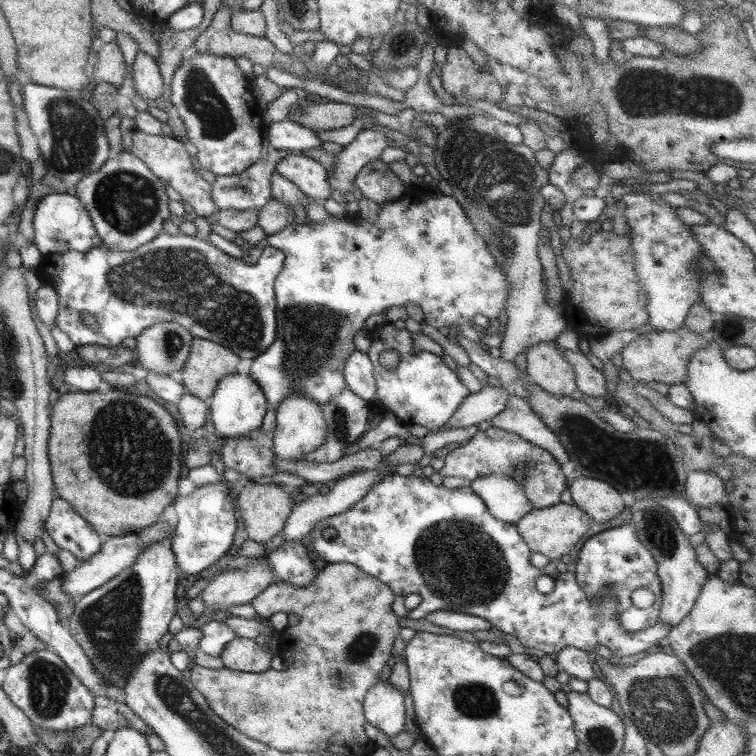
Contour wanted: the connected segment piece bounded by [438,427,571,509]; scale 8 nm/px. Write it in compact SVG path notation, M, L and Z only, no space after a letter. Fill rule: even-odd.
M490 427L477 434L444 457L444 467L438 472L444 477L474 480L494 474L510 477L525 491L525 497L534 509L550 507L562 503L560 496L569 487L570 473L563 468L554 456L544 448L523 440L518 434Z

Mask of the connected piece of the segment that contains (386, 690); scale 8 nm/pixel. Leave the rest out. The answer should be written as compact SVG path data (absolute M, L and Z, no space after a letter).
M380 680L368 690L363 702L363 711L367 722L382 730L389 739L404 730L404 695L392 686L390 680Z

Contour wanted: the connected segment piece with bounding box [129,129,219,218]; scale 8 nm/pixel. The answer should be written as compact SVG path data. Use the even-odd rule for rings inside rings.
M137 129L133 134L133 147L129 152L145 162L154 176L170 184L182 197L186 207L194 210L197 216L208 218L208 216L212 216L214 212L219 210L216 204L212 202L211 184L196 171L198 166L188 153L184 142L164 135L146 134Z

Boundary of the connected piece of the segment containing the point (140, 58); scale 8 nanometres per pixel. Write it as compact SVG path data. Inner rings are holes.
M138 51L133 66L135 88L145 100L159 100L164 94L164 83L157 62L146 52Z

